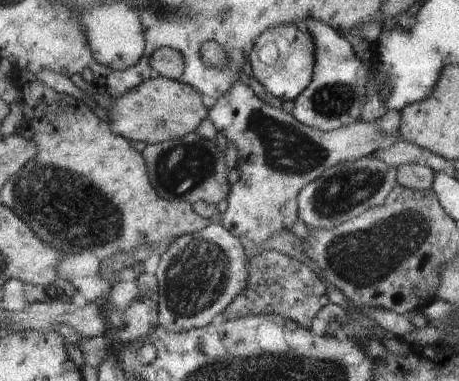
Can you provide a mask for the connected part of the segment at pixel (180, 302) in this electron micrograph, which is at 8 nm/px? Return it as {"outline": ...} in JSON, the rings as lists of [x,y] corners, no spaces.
{"outline":[[[212,222],[199,231],[175,238],[161,255],[154,274],[158,281],[156,319],[169,333],[191,331],[211,324],[213,317],[219,315],[247,285],[248,258],[243,245],[220,223]]]}

